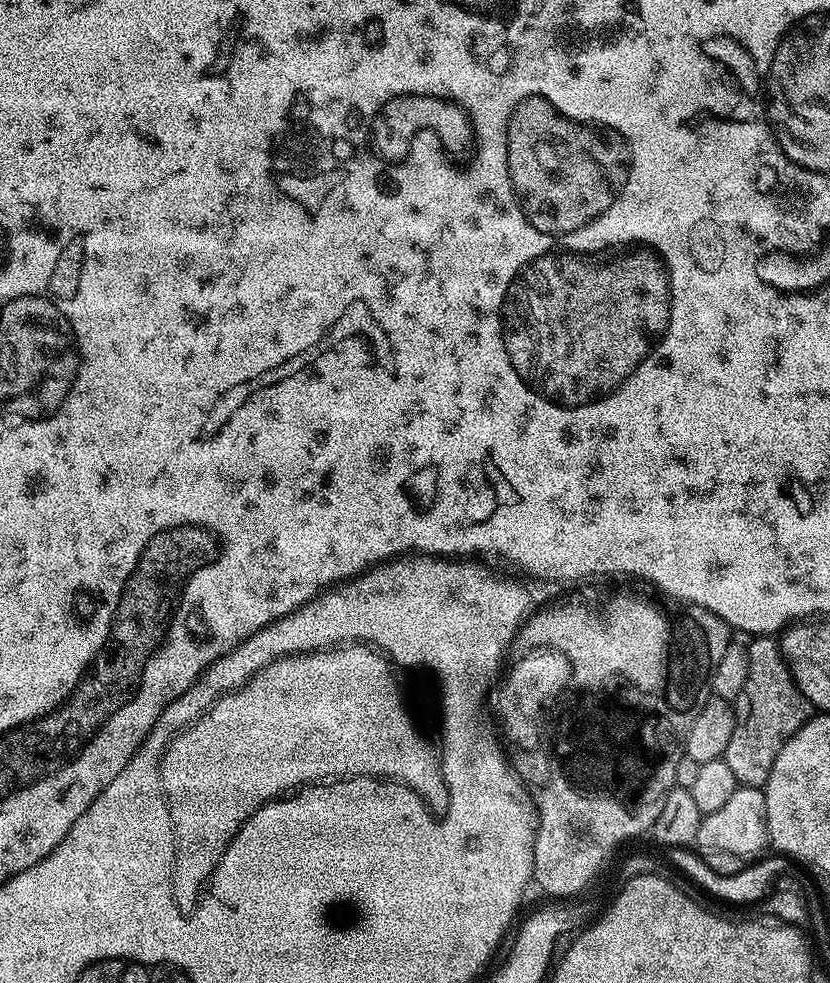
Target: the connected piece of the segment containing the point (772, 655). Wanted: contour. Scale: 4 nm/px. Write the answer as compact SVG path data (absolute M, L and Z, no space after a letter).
M771 635L757 636L749 641L746 644L749 674L740 696L734 701L736 725L722 758L726 766L730 766L737 785L763 789L770 779L770 770L774 770L774 758L778 758L788 739L812 719L814 709L796 684L779 643Z

